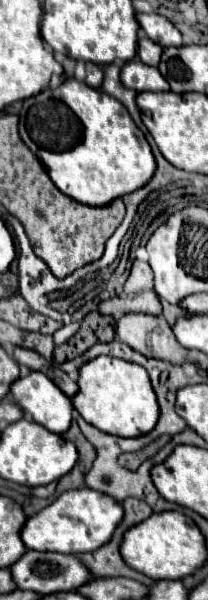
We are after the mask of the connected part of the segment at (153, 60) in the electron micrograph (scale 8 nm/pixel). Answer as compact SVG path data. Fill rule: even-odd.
M141 35L139 37L139 49L137 49L137 55L143 63L147 65L153 65L157 67L159 61L161 61L161 53L163 53L163 47L159 47L157 43L153 43L149 37Z

